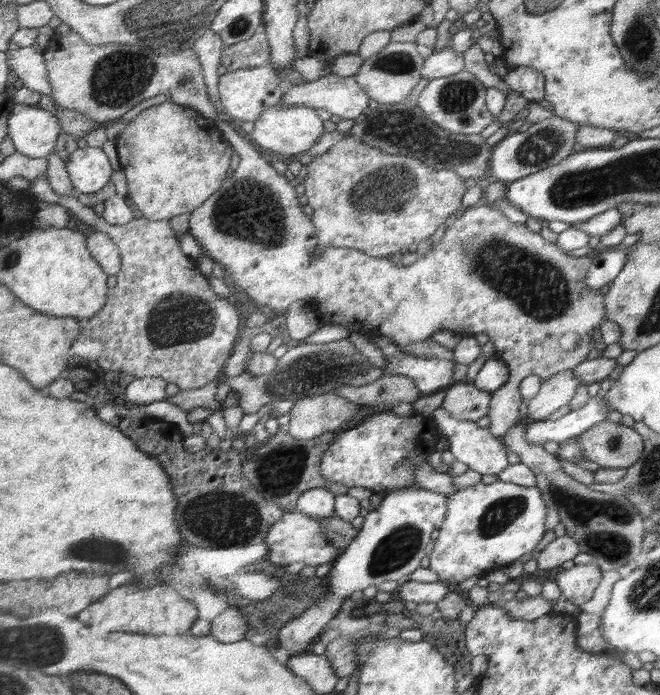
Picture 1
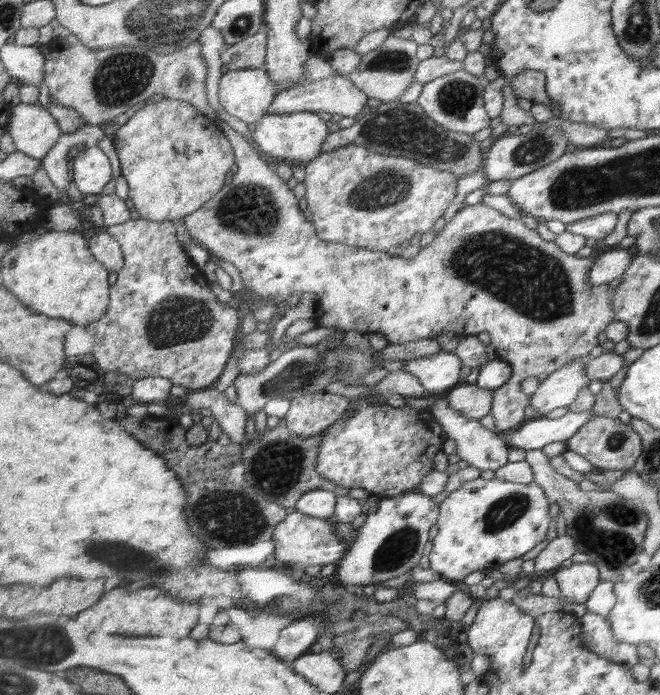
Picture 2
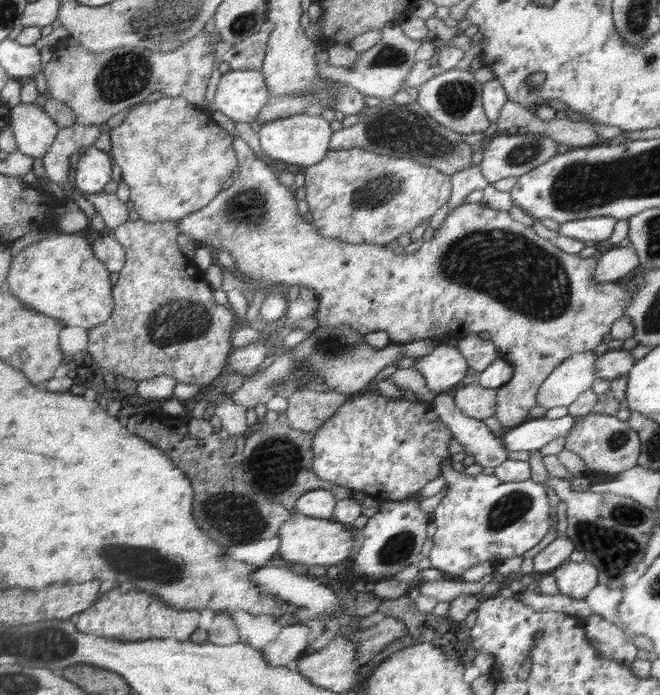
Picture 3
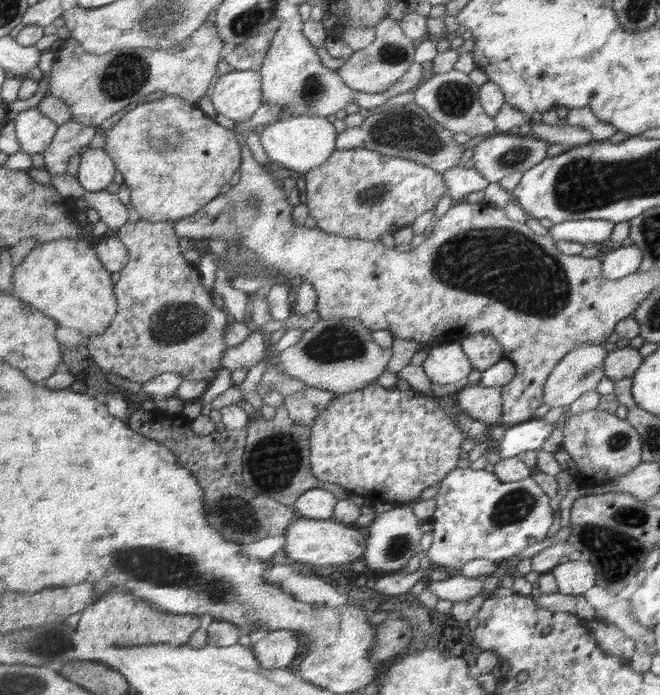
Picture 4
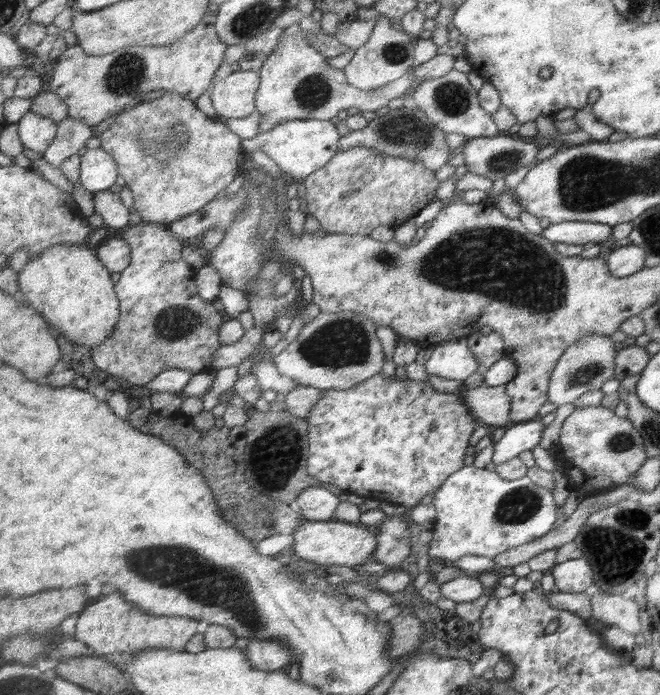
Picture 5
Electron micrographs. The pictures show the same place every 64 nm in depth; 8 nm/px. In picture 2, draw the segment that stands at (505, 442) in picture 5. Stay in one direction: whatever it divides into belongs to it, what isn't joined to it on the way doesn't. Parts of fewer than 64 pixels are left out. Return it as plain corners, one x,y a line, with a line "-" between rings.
591,409
584,413
568,412
556,420
538,417
530,419
524,426
516,428
504,437
510,448
520,448
525,451
542,449
550,442
567,441
593,418
595,416

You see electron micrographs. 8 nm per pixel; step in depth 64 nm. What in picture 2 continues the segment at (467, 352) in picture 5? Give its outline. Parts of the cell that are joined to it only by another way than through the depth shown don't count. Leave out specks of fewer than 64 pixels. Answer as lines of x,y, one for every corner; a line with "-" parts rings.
441,349
430,357
408,360
402,370
416,376
429,394
445,394
461,383
463,360
454,352

